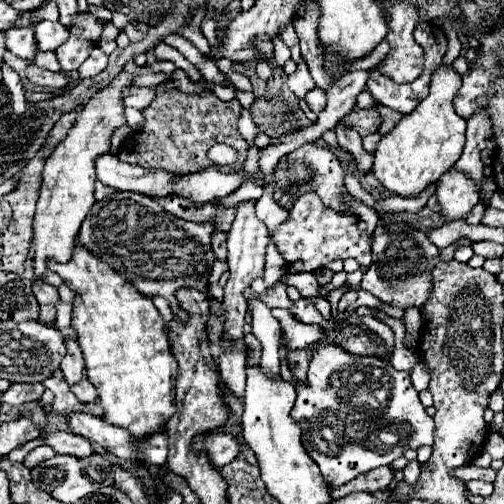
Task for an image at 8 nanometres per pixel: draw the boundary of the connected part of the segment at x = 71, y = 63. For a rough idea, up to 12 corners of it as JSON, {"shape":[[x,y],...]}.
{"shape":[[77,11],[69,39],[55,51],[61,71],[73,73],[99,45],[105,23]]}

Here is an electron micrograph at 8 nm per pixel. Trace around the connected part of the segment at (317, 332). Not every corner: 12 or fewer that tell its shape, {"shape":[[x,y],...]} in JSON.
{"shape":[[273,309],[289,351],[323,337],[321,325],[301,323],[287,309]]}

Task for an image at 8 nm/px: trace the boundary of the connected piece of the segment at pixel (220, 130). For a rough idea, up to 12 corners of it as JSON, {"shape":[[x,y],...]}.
{"shape":[[157,85],[147,123],[119,159],[145,169],[195,173],[207,151],[231,145],[239,171],[249,143],[241,105],[215,93]]}

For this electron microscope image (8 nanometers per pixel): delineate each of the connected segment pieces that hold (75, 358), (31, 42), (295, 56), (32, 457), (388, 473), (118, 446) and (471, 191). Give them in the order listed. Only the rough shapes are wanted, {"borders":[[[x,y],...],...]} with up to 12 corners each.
{"borders":[[[65,333],[67,353],[61,371],[73,385],[85,375],[77,341]],[[31,29],[5,31],[5,47],[33,61],[35,37]],[[293,25],[283,29],[281,39],[291,49],[291,59],[301,61],[299,39]],[[37,447],[25,459],[23,465],[33,469],[45,459],[51,459],[55,451],[51,447]],[[391,467],[361,473],[341,487],[331,487],[331,497],[355,491],[375,493],[393,479]],[[73,413],[73,433],[127,461],[165,465],[167,435],[127,435],[103,417]],[[449,169],[437,181],[441,215],[457,221],[479,203],[467,173]]]}

